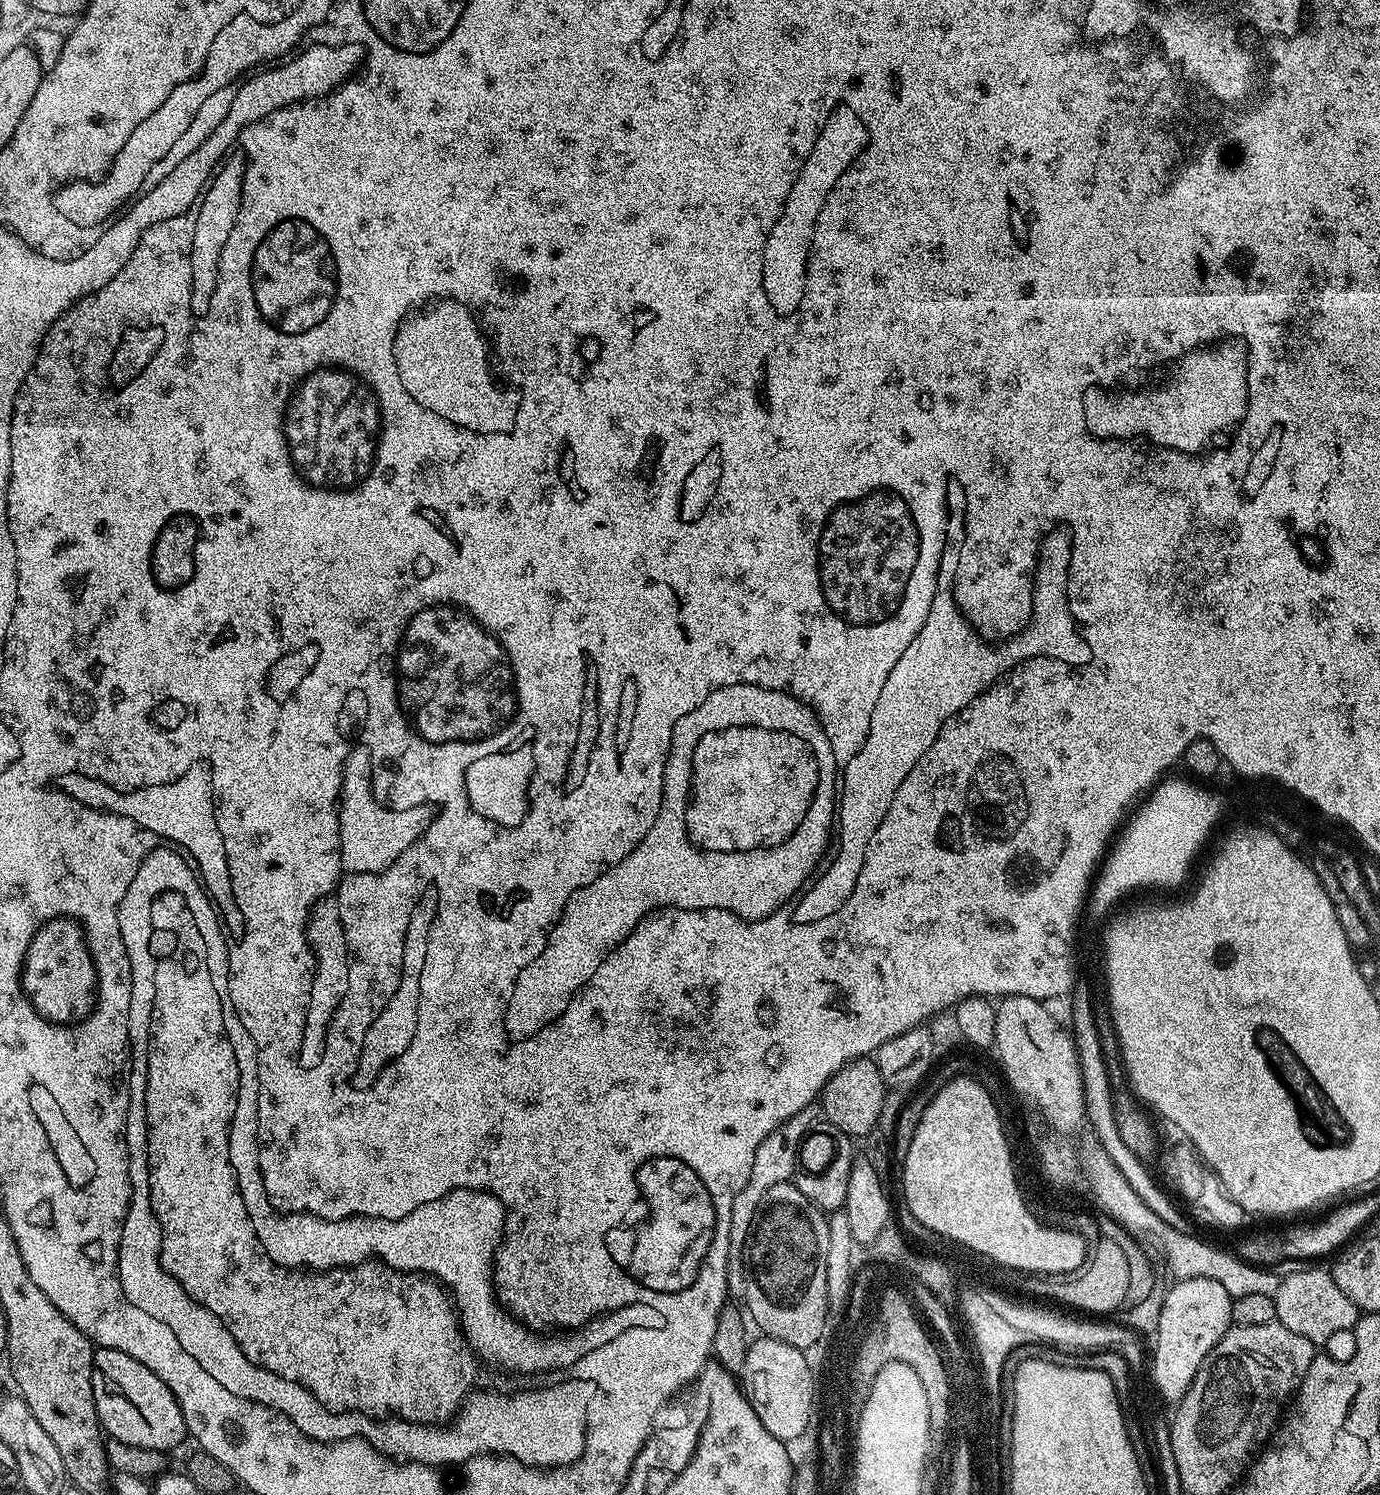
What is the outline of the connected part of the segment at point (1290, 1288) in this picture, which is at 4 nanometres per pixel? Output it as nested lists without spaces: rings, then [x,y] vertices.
[[[1300,1268],[1281,1279],[1276,1291],[1276,1318],[1286,1330],[1302,1334],[1311,1344],[1323,1346],[1331,1336],[1339,1332],[1351,1333],[1362,1313],[1350,1298],[1338,1288],[1331,1271],[1325,1268]]]

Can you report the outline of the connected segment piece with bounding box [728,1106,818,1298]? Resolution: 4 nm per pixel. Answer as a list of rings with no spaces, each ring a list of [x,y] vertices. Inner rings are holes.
[[[815,1107],[804,1108],[798,1114],[794,1114],[794,1118],[782,1122],[776,1131],[771,1132],[760,1143],[754,1154],[754,1166],[750,1166],[748,1184],[742,1186],[738,1198],[734,1198],[734,1206],[730,1208],[730,1250],[728,1251],[728,1287],[733,1297],[740,1298],[744,1295],[745,1278],[748,1273],[744,1249],[748,1242],[748,1233],[752,1230],[752,1221],[760,1210],[762,1198],[766,1196],[766,1190],[770,1190],[770,1186],[787,1184],[795,1177],[800,1143],[804,1140],[804,1135],[814,1127],[815,1120],[812,1119],[815,1116],[818,1116]]]

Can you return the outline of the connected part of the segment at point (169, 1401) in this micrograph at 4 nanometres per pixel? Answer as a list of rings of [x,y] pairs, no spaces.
[[[96,1348],[92,1354],[92,1389],[100,1427],[111,1439],[163,1453],[186,1440],[188,1427],[170,1386],[154,1370],[146,1370],[138,1358],[122,1354],[122,1350]]]

